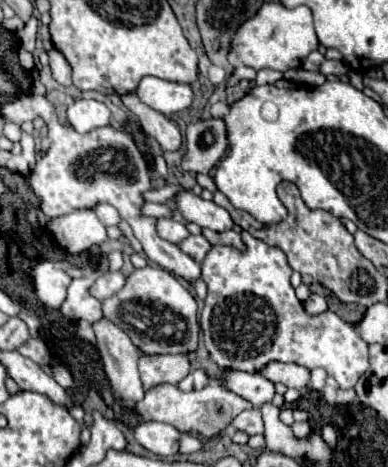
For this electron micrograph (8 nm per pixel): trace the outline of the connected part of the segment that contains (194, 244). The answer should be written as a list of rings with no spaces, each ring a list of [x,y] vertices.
[[[190,234],[188,238],[184,238],[184,240],[178,244],[178,248],[180,248],[182,252],[186,252],[188,256],[192,256],[198,264],[202,264],[202,260],[204,260],[210,244],[208,244],[208,240],[206,240],[202,234],[200,234],[200,236],[192,236],[192,234]]]

